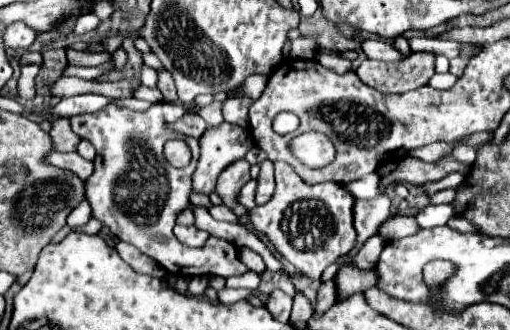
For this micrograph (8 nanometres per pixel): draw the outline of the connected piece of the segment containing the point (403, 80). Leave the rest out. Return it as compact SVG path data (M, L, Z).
M411 52L407 58L391 64L363 60L357 74L367 86L383 94L403 94L429 82L435 74L435 54Z

